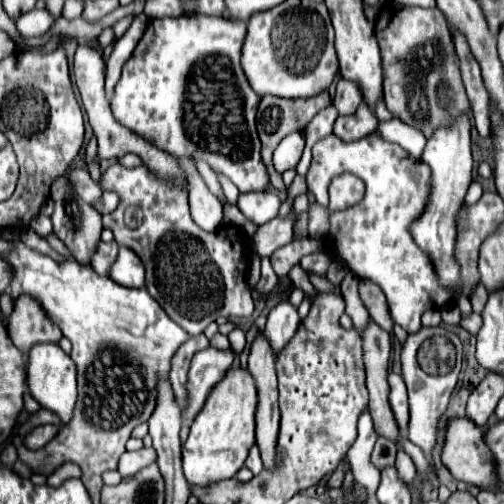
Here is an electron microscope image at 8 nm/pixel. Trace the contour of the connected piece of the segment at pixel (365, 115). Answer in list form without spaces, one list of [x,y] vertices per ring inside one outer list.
[[[362,102],[358,110],[350,116],[338,116],[334,124],[334,134],[342,140],[360,140],[360,136],[368,136],[368,132],[374,132],[378,128],[378,118],[372,112],[372,108]]]

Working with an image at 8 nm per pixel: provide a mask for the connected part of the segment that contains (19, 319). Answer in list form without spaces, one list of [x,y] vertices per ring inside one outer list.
[[[28,294],[14,300],[14,310],[8,316],[8,334],[22,352],[28,352],[38,342],[58,342],[62,338],[60,328],[48,320],[40,302]]]

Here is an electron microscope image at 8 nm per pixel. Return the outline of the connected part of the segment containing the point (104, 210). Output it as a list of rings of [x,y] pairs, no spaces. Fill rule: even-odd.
[[[104,192],[96,207],[100,210],[101,214],[108,214],[117,208],[118,203],[119,197],[117,194],[112,194],[112,192]]]

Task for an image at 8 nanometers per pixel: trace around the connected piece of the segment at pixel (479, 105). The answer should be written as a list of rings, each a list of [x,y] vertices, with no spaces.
[[[454,30],[454,44],[456,44],[456,54],[460,60],[460,72],[462,72],[462,80],[472,104],[472,116],[474,116],[474,124],[480,132],[480,136],[488,136],[490,134],[490,116],[488,116],[488,94],[480,76],[480,66],[476,64],[474,56],[470,54],[468,44],[464,42],[464,36],[460,36],[460,32]]]

